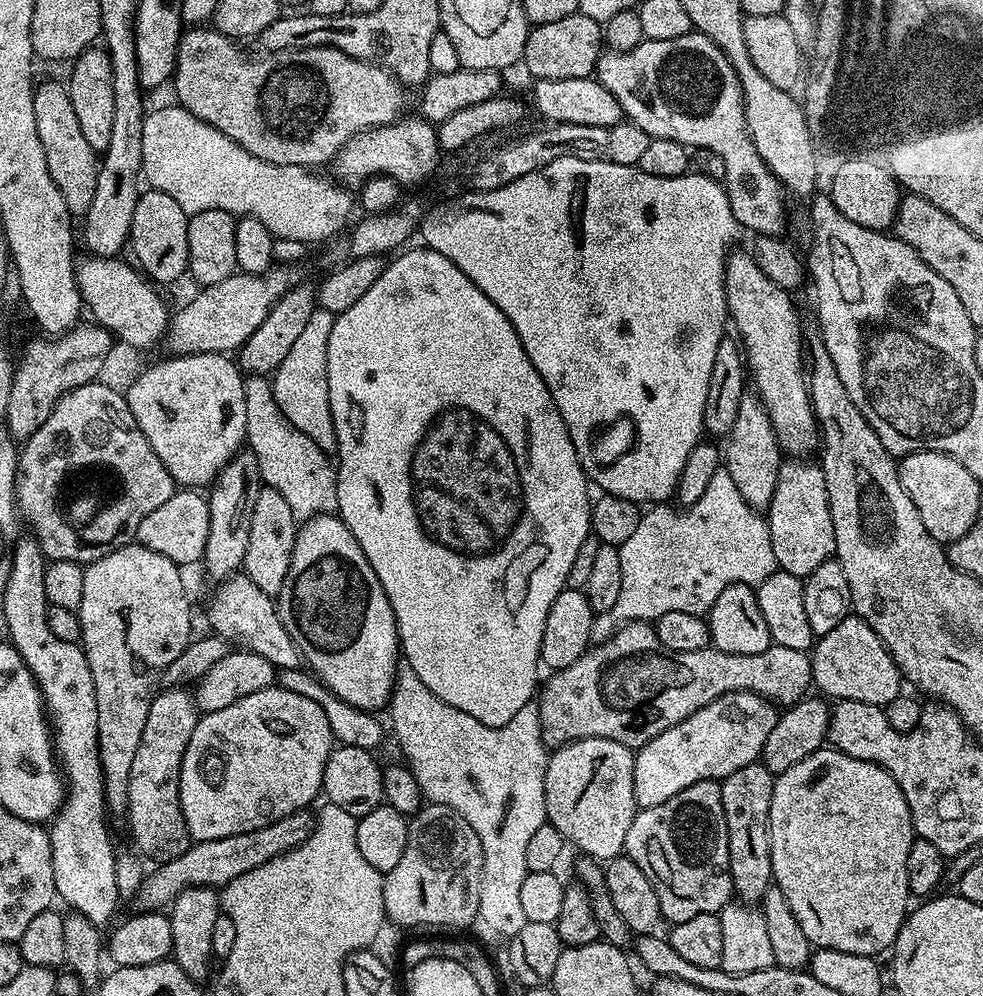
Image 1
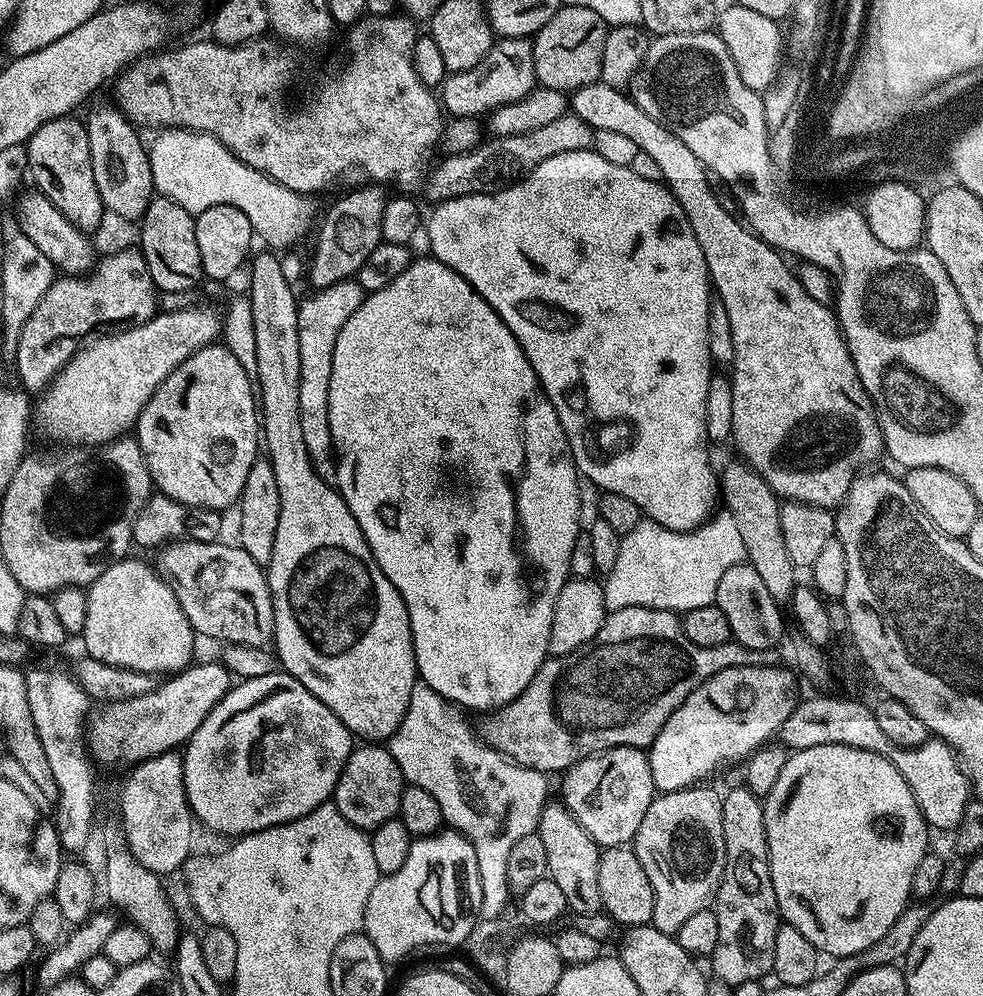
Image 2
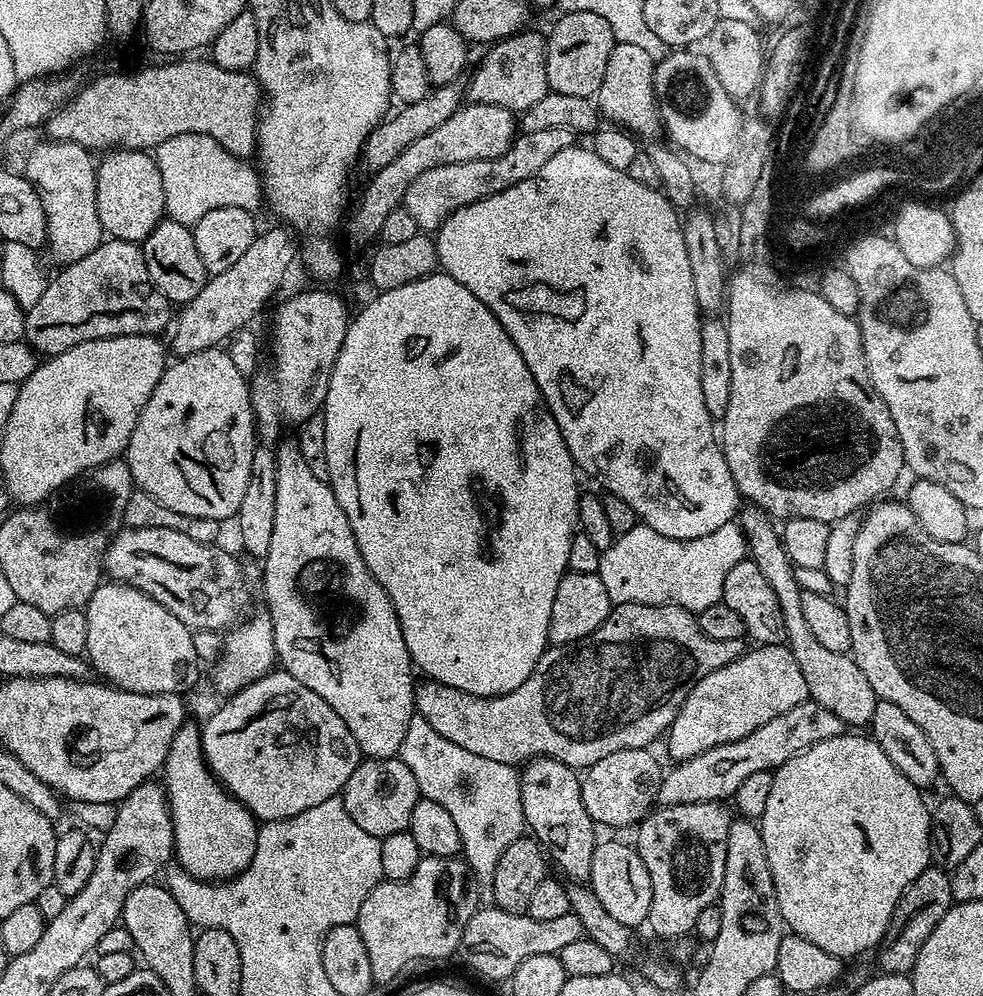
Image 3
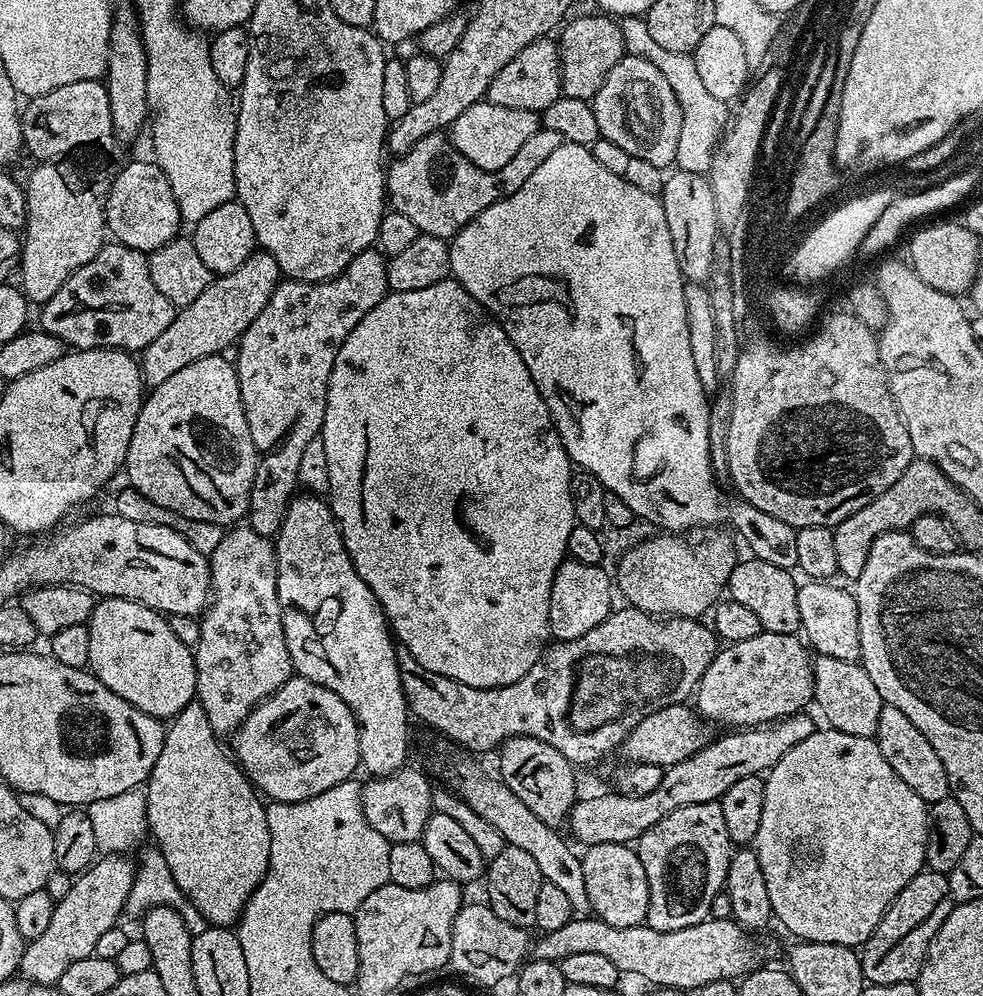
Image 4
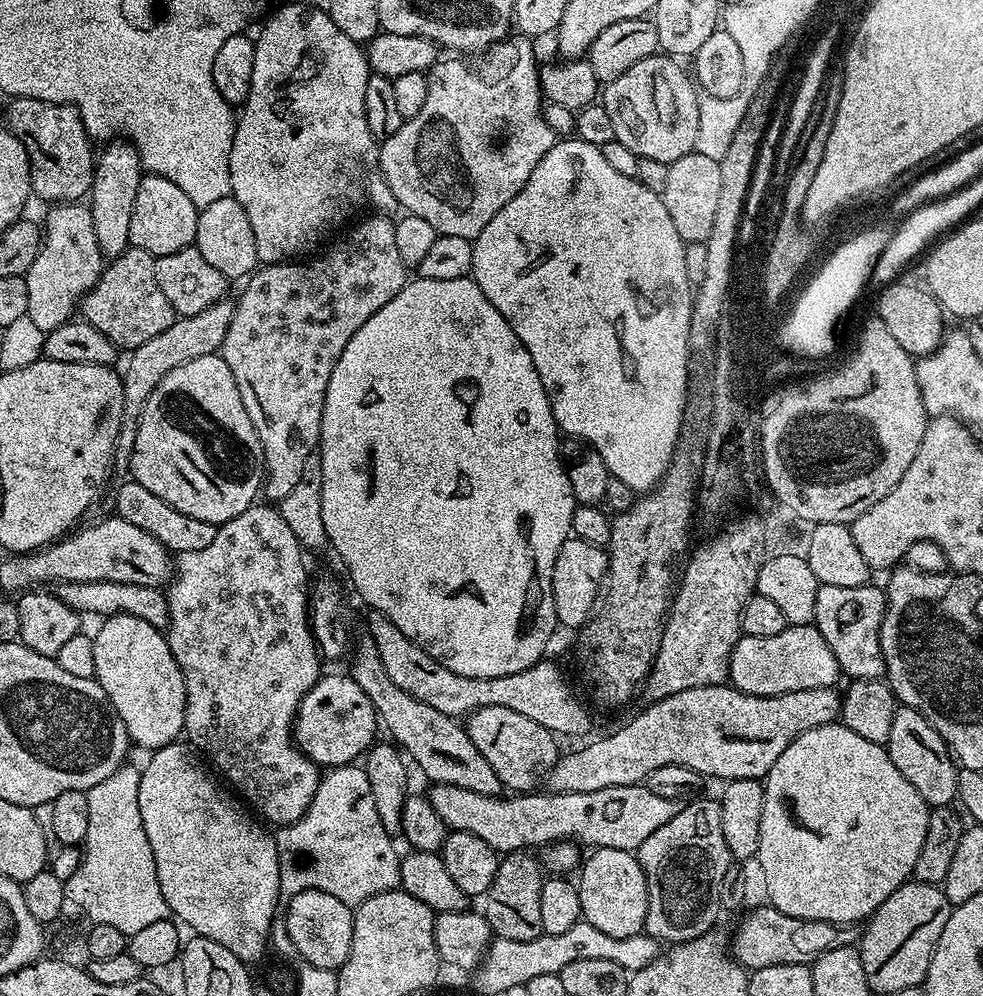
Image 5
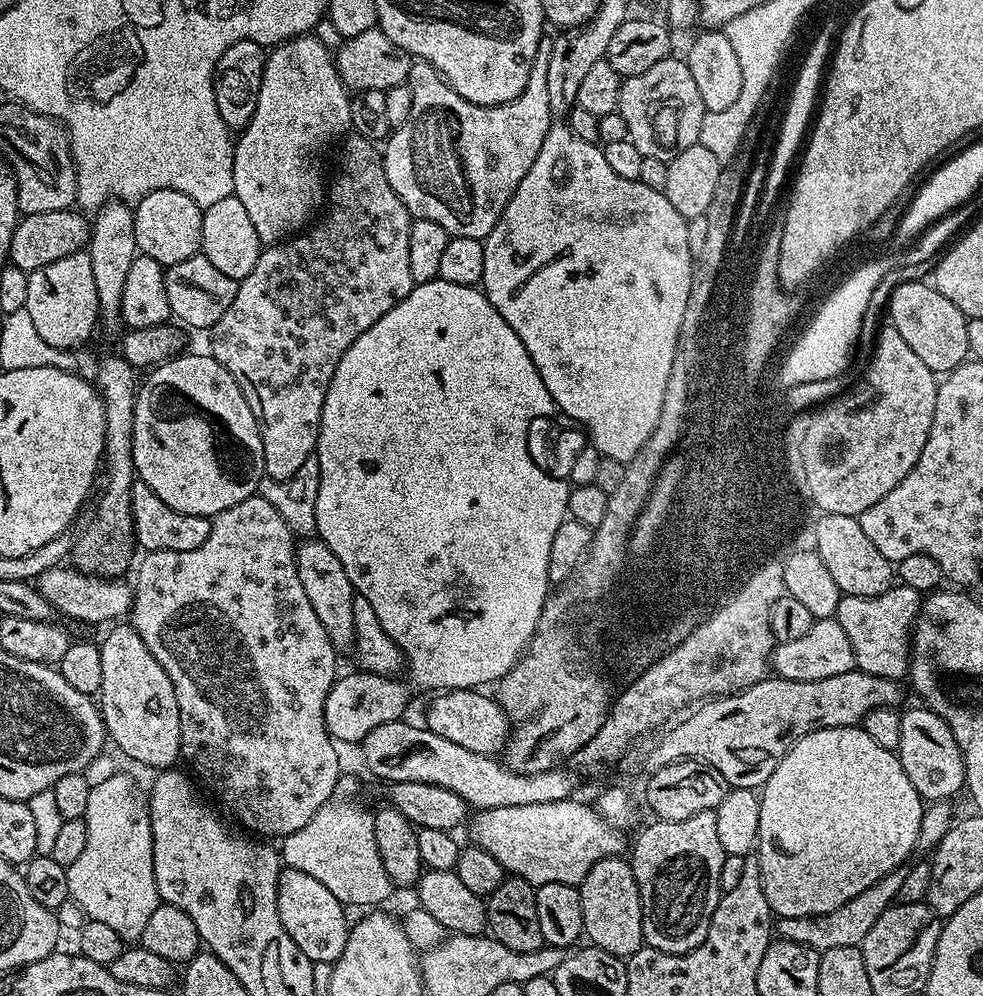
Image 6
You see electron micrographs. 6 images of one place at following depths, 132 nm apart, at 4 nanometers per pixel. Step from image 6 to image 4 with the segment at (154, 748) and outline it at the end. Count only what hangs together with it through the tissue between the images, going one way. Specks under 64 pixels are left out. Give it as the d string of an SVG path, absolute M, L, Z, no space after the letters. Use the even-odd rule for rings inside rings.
M117 596L101 599L87 623L90 630L90 658L88 668L99 678L102 686L114 690L118 698L130 702L140 712L150 714L158 721L168 722L187 704L197 699L196 658L191 647L183 645L172 633L167 619L153 608Z

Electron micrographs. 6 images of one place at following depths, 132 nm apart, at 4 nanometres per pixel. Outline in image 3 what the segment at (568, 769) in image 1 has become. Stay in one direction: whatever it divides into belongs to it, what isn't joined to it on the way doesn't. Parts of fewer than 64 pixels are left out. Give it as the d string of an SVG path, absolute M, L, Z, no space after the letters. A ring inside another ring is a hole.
M648 748L618 750L586 769L580 789L586 814L590 814L593 824L609 824L612 828L624 828L627 824L636 826L653 811L660 789L662 767L660 768L659 762L650 753Z

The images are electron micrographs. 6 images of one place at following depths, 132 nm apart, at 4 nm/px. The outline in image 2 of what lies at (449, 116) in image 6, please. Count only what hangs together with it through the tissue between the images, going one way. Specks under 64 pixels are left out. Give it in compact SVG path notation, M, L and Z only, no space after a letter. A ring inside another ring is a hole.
M566 114L550 122L550 126L541 126L539 130L533 132L485 139L469 152L453 152L445 155L445 160L441 164L439 161L429 171L426 193L428 192L432 202L439 202L474 194L501 192L503 188L517 184L523 176L528 176L538 166L542 166L546 158L554 158L558 154L574 150L591 149L593 131L590 125L582 122L582 118Z

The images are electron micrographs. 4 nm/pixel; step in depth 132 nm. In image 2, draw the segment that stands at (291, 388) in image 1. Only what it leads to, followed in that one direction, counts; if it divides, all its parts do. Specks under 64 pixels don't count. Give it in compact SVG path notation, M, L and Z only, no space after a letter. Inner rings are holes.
M351 279L334 286L315 289L311 294L313 296L301 299L298 304L298 419L302 426L302 439L306 441L306 450L316 476L322 478L322 482L335 485L338 457L330 434L330 366L334 342L338 342L338 334L346 318L350 318L350 314L354 314L354 310L362 306L366 293L355 279Z

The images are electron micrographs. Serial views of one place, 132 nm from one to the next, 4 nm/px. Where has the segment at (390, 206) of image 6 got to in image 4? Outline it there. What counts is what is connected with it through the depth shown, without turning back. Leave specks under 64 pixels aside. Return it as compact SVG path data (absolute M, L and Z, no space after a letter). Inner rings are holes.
M369 250L358 254L354 262L346 266L344 273L332 280L311 284L285 279L276 285L274 294L270 294L270 302L266 302L262 314L258 314L258 318L254 318L240 336L234 355L238 386L246 422L250 426L250 438L262 457L257 463L256 477L250 490L246 524L258 534L272 538L282 526L288 502L298 488L298 462L302 462L307 444L318 439L324 426L326 394L330 370L334 370L334 358L338 358L338 350L342 350L342 342L346 342L350 330L354 330L354 326L358 326L358 322L362 322L362 318L388 295L387 269L384 253Z

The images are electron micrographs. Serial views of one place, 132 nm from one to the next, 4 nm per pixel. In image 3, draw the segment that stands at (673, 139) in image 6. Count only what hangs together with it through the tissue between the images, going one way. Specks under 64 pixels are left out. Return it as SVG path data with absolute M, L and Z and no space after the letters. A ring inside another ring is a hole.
M616 43L610 54L610 62L606 62L606 75L602 78L602 86L594 97L598 111L605 121L623 128L641 141L652 140L662 132L660 109L652 91L653 71L654 61L650 54L645 54L639 46Z

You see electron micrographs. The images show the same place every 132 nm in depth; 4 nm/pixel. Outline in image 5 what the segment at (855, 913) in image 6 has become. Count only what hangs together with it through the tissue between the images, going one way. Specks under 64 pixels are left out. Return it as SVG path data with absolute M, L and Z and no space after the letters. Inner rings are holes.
M765 906L765 908L754 909L741 922L740 933L736 936L736 944L734 940L734 956L749 970L774 966L775 964L803 964L815 960L817 956L826 954L830 950L853 947L859 941L860 933L861 929L856 926L833 926L830 922L822 922L821 920L803 920L802 918L794 918L790 914L782 914L782 910L777 908Z

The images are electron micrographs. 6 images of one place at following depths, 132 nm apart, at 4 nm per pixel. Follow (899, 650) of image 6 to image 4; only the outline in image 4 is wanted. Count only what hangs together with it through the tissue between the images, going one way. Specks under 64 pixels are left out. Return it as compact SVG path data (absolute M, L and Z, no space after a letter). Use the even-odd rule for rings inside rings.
M804 582L799 585L798 610L800 614L800 632L803 639L810 645L813 653L830 658L842 658L842 662L857 662L860 658L860 622L855 595L844 588L839 588L836 582Z

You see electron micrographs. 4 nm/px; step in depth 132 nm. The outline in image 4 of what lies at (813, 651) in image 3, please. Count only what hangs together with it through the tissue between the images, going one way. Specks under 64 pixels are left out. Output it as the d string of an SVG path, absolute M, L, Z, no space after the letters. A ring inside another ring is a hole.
M817 655L812 673L816 686L814 704L820 707L821 714L828 719L827 727L854 734L858 738L875 737L878 718L882 718L885 703L878 694L878 686L874 686L870 674L866 674L864 665L859 662L842 662L842 658Z

